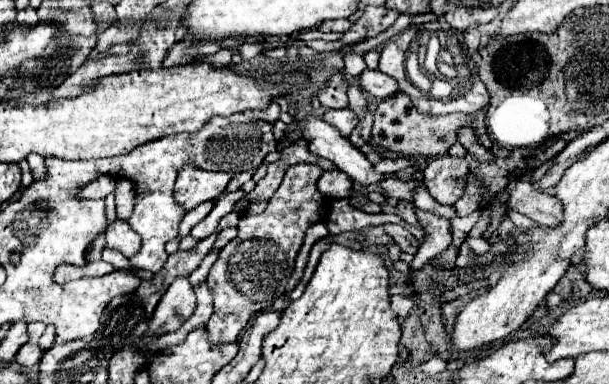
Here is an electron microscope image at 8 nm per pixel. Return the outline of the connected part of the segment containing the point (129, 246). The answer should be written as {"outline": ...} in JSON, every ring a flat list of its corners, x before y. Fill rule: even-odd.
{"outline":[[115,219,113,223,109,223,105,231,105,247,117,249,125,257,131,257,133,253,139,251,139,245,141,245,141,237,129,227,127,221]]}

